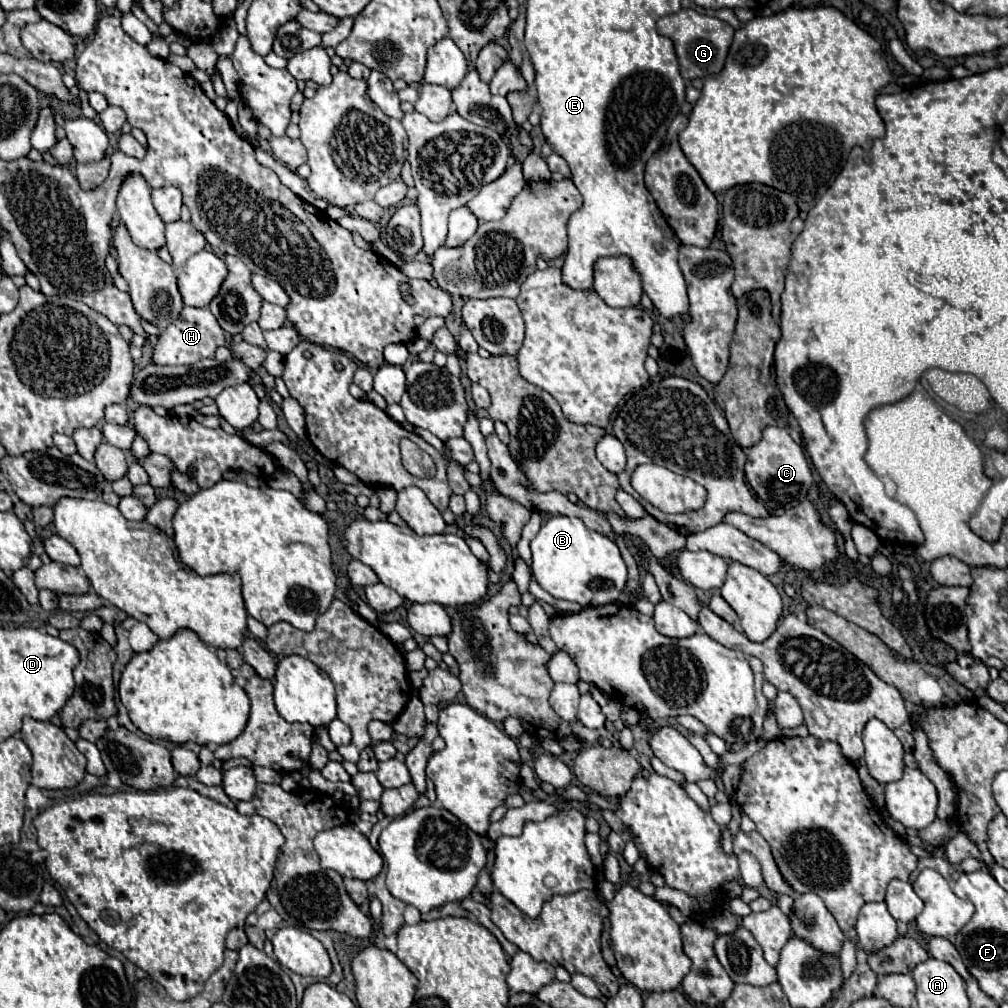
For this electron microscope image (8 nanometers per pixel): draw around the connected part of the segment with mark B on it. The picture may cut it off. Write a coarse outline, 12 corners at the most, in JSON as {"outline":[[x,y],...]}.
{"outline":[[577,517],[531,541],[533,575],[581,607],[617,603],[619,547]]}

